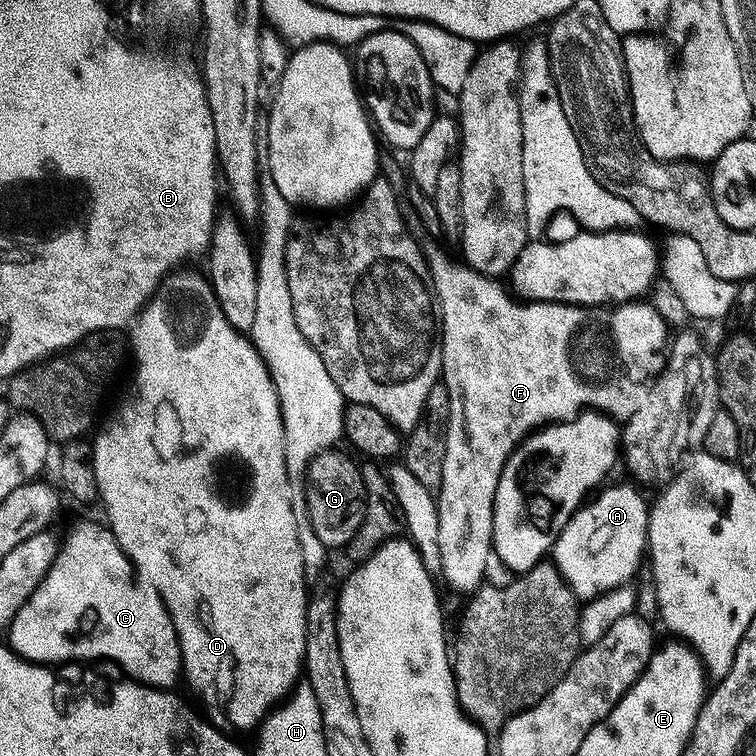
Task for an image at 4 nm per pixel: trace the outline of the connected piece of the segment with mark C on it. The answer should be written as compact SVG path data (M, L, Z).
M103 523L100 524L80 524L68 537L63 537L60 553L50 574L42 586L34 590L34 598L22 606L22 614L14 618L10 629L10 647L24 660L45 666L116 660L121 668L119 671L127 679L144 684L147 688L175 689L175 684L181 683L184 674L184 659L178 630L164 605L164 599L149 580L140 577L111 531Z

